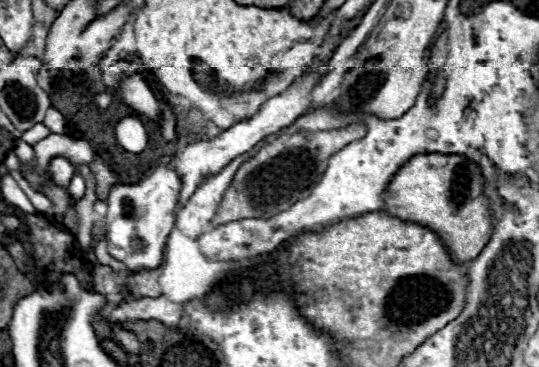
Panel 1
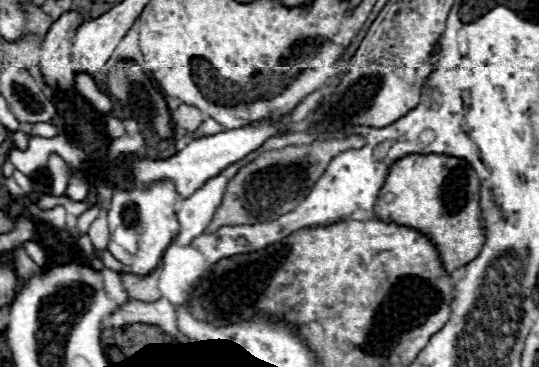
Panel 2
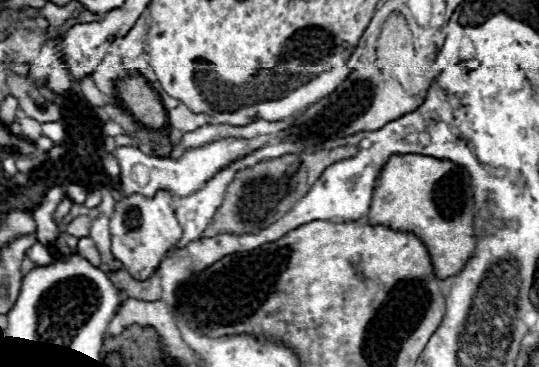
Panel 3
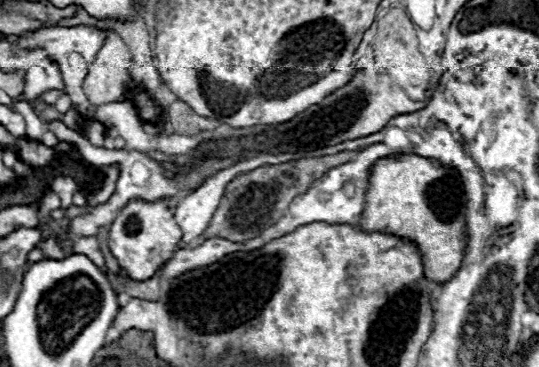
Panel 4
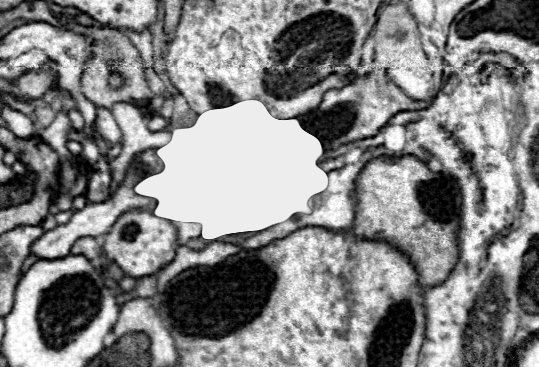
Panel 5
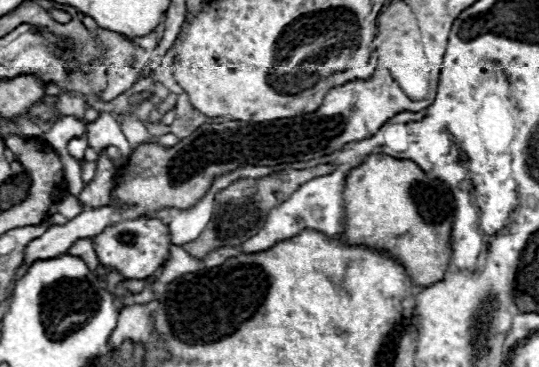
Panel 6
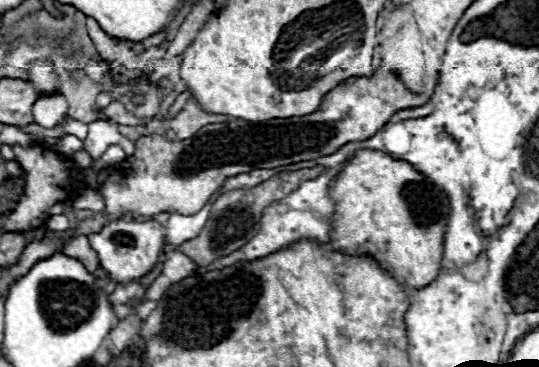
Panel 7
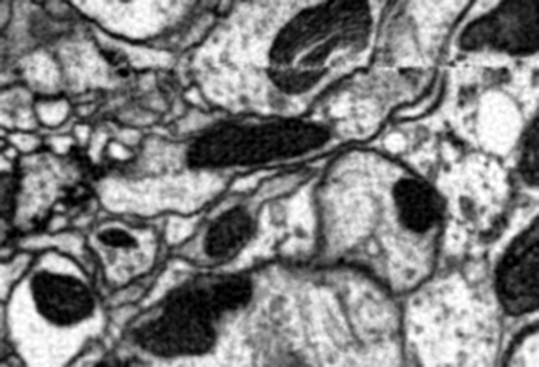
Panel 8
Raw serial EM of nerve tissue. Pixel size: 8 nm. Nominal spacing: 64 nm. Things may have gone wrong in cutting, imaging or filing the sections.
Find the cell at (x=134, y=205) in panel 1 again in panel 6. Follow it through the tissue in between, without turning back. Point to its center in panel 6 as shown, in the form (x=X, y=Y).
(x=136, y=248)

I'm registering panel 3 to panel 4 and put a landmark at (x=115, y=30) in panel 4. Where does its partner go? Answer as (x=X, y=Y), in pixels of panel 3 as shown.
(x=115, y=30)

